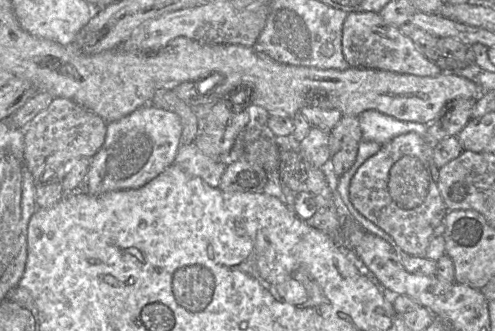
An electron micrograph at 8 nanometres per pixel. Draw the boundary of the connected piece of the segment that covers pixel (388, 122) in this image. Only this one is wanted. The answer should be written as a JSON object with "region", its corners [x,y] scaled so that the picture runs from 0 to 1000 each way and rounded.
{"region":[[[739,332],[723,350],[723,360],[731,396],[731,423],[756,426],[768,438],[824,399],[838,399],[855,420],[863,402],[861,375],[810,366],[760,332]]]}

